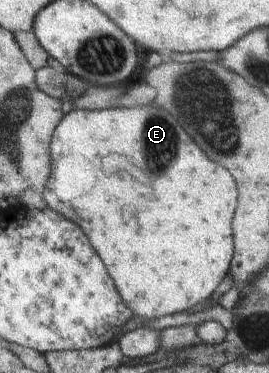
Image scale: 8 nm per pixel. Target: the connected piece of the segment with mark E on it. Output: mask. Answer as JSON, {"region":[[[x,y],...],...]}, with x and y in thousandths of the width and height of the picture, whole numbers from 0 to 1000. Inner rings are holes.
{"region":[[[580,279],[554,290],[271,292],[201,357],[193,450],[193,472],[160,517],[178,555],[286,592],[286,603],[331,625],[346,662],[375,678],[390,710],[405,710],[405,732],[420,753],[435,753],[450,796],[506,845],[584,855],[602,845],[710,834],[725,818],[803,794],[803,780],[855,737],[877,673],[870,590],[892,534],[885,491],[848,453],[792,437],[747,405],[628,295]],[[405,416],[465,421],[532,464],[554,464],[569,491],[546,496],[502,480],[494,507],[494,475],[398,475],[383,426]],[[532,512],[561,534],[554,560],[524,560],[532,550],[517,550],[532,544]]]}

